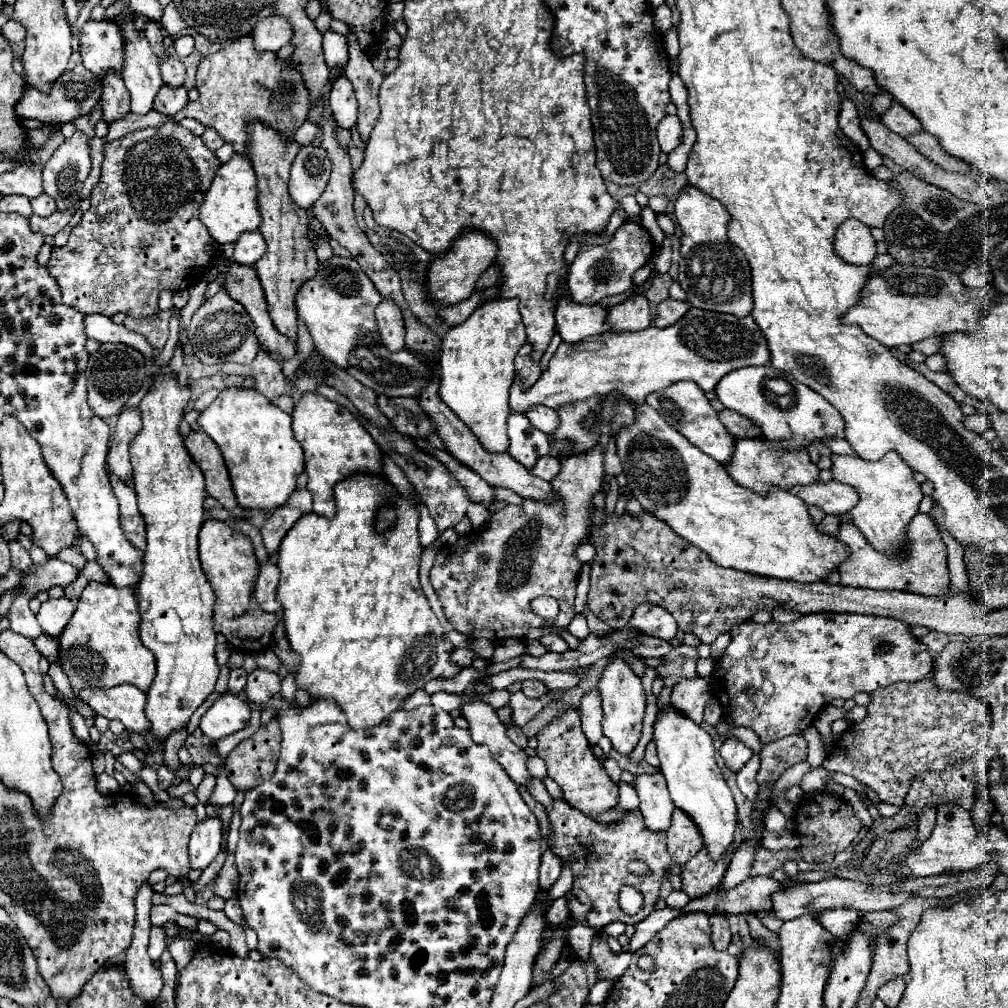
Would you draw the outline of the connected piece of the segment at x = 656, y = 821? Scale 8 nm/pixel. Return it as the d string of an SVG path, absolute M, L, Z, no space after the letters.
M642 773L634 777L634 789L640 799L640 811L644 823L652 831L662 831L670 827L670 817L674 811L670 793L662 773Z

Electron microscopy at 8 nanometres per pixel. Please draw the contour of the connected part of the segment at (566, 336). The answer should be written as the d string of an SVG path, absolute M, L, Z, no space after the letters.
M564 297L556 305L556 329L562 341L578 343L588 335L598 335L608 331L606 323L608 309L598 305L580 305L570 297Z

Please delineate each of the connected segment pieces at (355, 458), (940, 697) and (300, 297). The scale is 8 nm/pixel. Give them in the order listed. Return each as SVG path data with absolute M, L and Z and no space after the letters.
M304 393L292 411L292 429L296 441L304 449L304 471L308 475L308 491L314 497L312 511L324 517L332 517L334 507L334 485L356 471L380 473L380 449L360 421L342 405L328 401L318 393Z
M926 677L916 683L892 683L890 687L876 689L870 693L870 705L866 719L854 723L844 737L832 747L832 753L824 759L824 767L830 771L840 771L852 775L860 783L868 785L878 797L886 803L902 805L908 793L910 779L922 771L942 771L946 765L954 761L962 761L974 755L980 739L988 739L992 729L992 715L984 701L978 697L970 697L956 691L938 689L932 683L932 677Z
M338 257L318 265L318 273L304 281L296 293L298 317L306 323L316 351L346 373L370 387L376 395L386 397L420 397L424 387L438 371L440 351L432 361L416 351L404 347L402 351L388 351L380 341L380 331L374 319L374 307L382 301L380 293L352 257Z

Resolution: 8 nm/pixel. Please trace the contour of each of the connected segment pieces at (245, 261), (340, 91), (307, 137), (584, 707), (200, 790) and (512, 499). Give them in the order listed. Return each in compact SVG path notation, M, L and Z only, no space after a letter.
M258 231L240 235L240 239L234 245L236 249L232 261L236 261L238 265L254 265L266 253L266 243Z
M340 75L340 77L334 79L328 103L330 103L330 109L332 109L332 117L340 127L350 129L356 123L358 101L356 101L354 87L352 87L352 83L346 75Z
M304 121L300 125L300 129L296 129L296 133L294 133L294 137L300 145L308 145L314 139L314 135L316 135L316 125L310 121Z
M598 687L590 689L580 701L580 717L582 717L582 731L592 745L596 745L602 737L602 719L604 713L600 709L600 691Z
M208 773L204 775L201 784L198 786L196 791L196 796L200 803L205 805L209 801L210 796L214 790L215 783L216 777L214 775Z
M495 487L495 501L496 502L505 502L507 504L516 504L520 505L522 503L522 498L515 493L513 493L511 490Z

